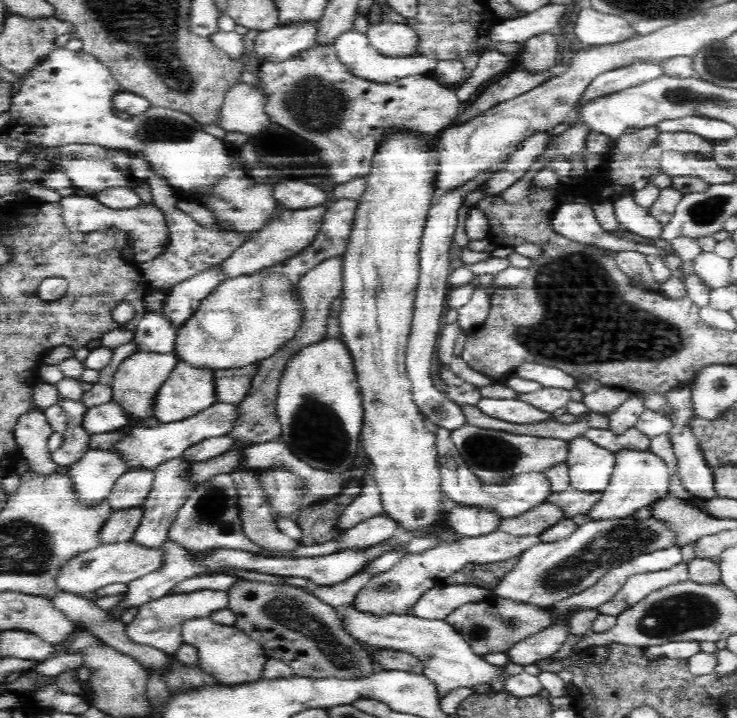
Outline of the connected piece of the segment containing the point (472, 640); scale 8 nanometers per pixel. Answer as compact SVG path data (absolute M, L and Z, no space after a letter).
M491 595L480 602L468 602L454 608L445 619L453 624L480 655L490 652L504 652L520 638L550 626L552 614L533 601L512 600L510 597Z

